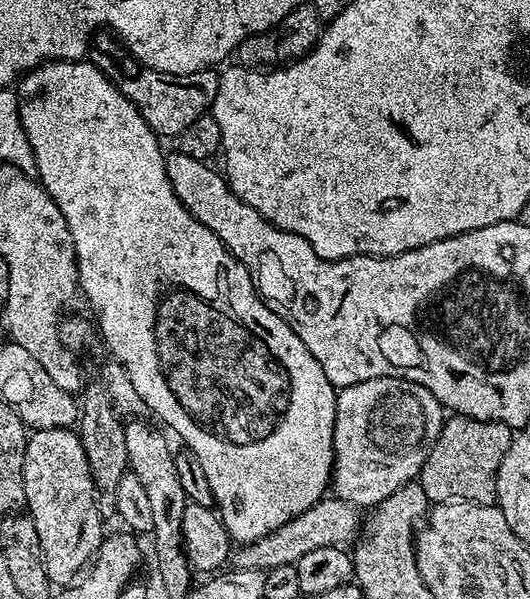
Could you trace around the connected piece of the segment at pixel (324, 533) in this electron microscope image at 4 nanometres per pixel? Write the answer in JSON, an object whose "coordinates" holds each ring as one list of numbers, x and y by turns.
{"coordinates":[[337,495,323,496,308,511,296,515,288,523,284,523,279,529,273,529,268,535,260,539,243,544,242,549,233,554,232,561,235,566,243,569,275,569,281,565,293,565,308,551,316,551,316,547,350,547,357,542,360,530,364,524,364,517,359,506,350,505]]}

